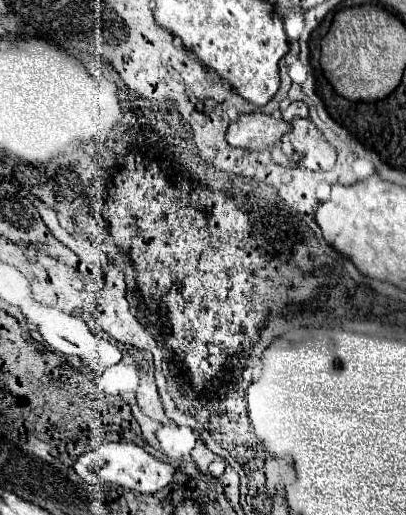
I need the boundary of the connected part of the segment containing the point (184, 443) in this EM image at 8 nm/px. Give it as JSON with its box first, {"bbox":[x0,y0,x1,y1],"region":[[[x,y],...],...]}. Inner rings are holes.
{"bbox":[155,413,205,457],"region":[[[165,413],[165,417],[167,417],[171,423],[161,423],[161,421],[157,421],[157,423],[159,423],[159,427],[155,429],[155,439],[157,439],[157,443],[159,443],[159,449],[156,449],[157,451],[167,453],[167,455],[171,455],[171,457],[177,457],[179,451],[187,449],[187,455],[191,456],[191,450],[195,443],[205,443],[205,441],[201,439],[201,433],[199,433],[197,429],[187,427],[187,425],[177,425],[177,423],[171,419],[171,415],[167,415],[167,413]]]}

